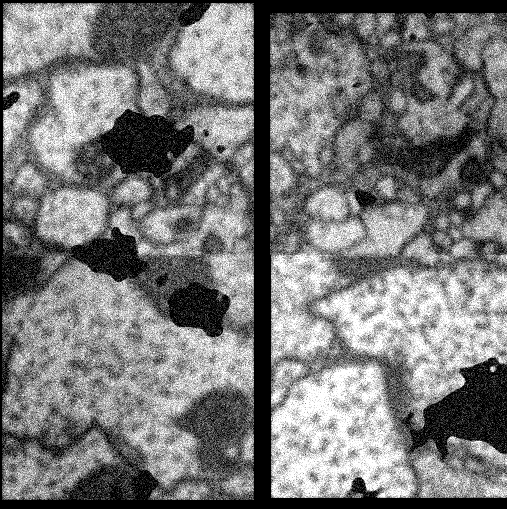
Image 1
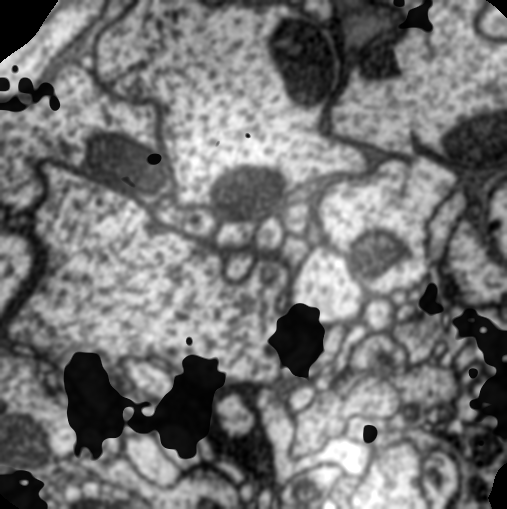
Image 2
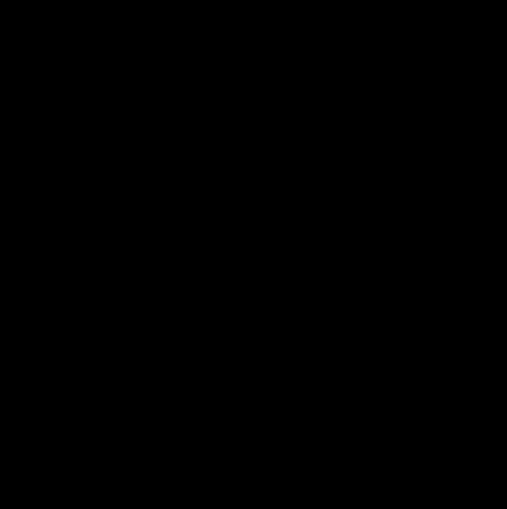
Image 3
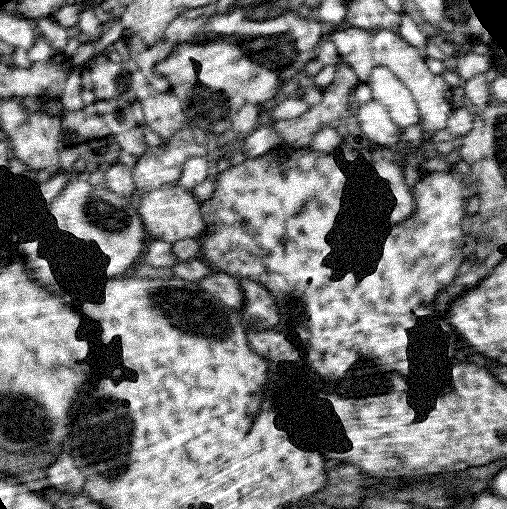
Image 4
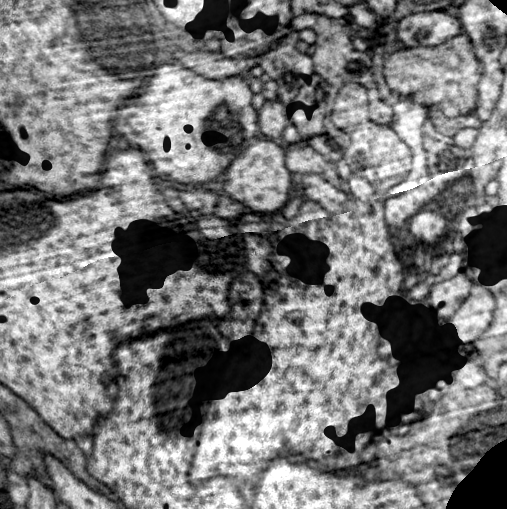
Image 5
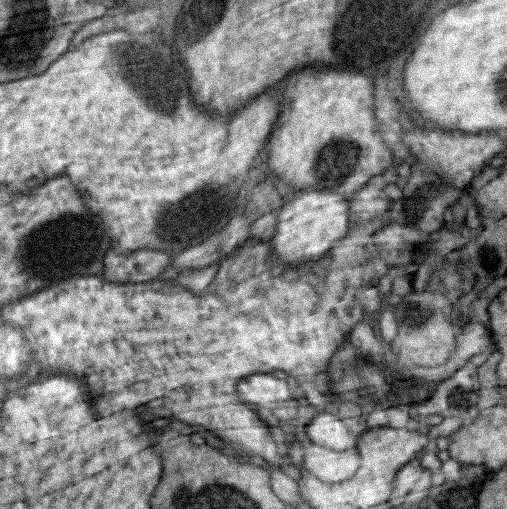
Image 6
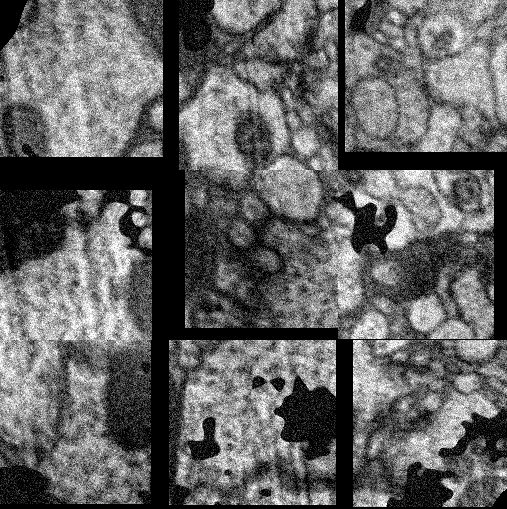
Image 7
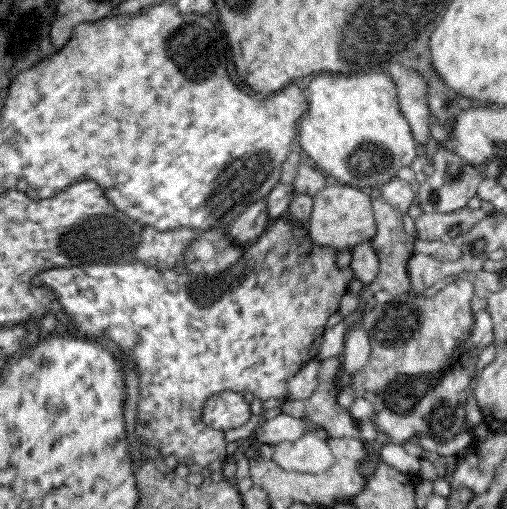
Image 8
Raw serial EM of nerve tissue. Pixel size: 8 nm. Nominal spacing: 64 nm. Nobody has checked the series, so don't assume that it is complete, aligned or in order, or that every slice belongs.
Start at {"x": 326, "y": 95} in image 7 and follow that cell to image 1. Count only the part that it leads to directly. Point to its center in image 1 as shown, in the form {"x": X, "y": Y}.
{"x": 192, "y": 174}

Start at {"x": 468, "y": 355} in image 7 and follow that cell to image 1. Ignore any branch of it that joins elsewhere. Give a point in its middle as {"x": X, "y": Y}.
{"x": 330, "y": 237}

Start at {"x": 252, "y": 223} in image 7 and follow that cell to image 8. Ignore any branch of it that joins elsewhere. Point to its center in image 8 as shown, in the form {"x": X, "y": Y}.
{"x": 302, "y": 206}

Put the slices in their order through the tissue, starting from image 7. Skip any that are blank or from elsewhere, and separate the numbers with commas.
7, 2, 5, 6, 1, 4, 8

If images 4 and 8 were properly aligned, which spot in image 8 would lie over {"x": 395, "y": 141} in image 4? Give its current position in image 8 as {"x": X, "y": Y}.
{"x": 264, "y": 435}

